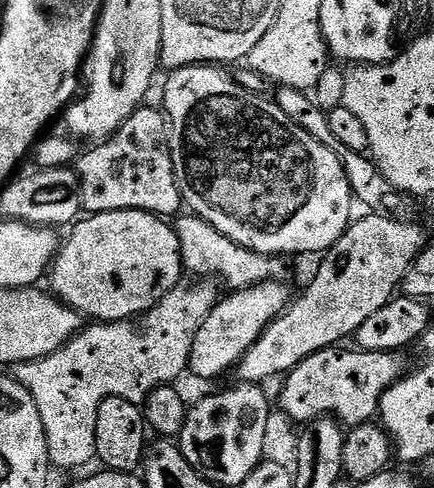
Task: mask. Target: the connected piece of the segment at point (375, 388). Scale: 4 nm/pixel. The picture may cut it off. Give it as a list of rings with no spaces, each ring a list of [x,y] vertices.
[[[331,348],[321,350],[308,356],[296,368],[285,375],[282,386],[282,410],[297,424],[315,422],[317,418],[333,416],[342,423],[343,427],[353,428],[371,421],[378,414],[378,406],[382,402],[384,392],[392,388],[407,373],[406,354],[392,350],[377,350],[368,352],[359,348]]]

